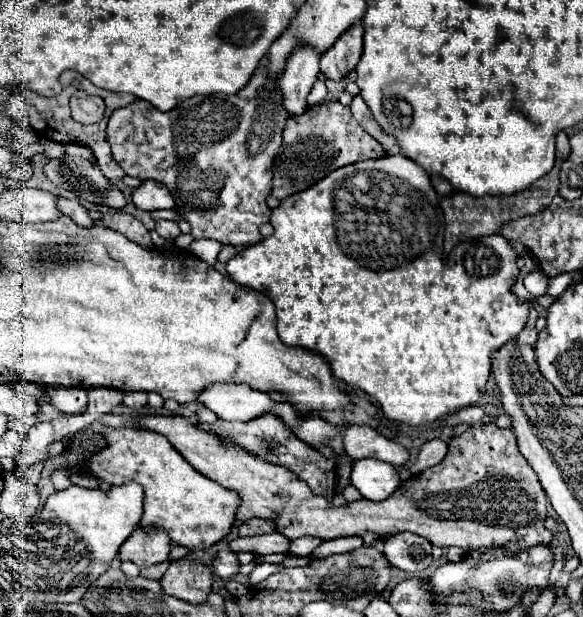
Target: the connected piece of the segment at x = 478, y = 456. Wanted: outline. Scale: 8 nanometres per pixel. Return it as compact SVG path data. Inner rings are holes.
M148 416L142 420L142 428L166 436L198 472L228 490L236 490L242 498L236 516L240 522L250 518L270 520L290 540L300 536L336 540L342 536L364 536L364 532L376 532L378 536L412 532L438 548L458 546L464 552L486 552L490 548L522 552L552 542L552 534L544 526L548 516L546 494L518 452L516 436L510 428L502 430L494 424L472 426L462 436L450 440L448 454L440 464L400 484L388 500L358 500L340 508L332 506L326 496L314 496L290 470L268 464L222 438L218 440L218 436L196 428L186 418Z

